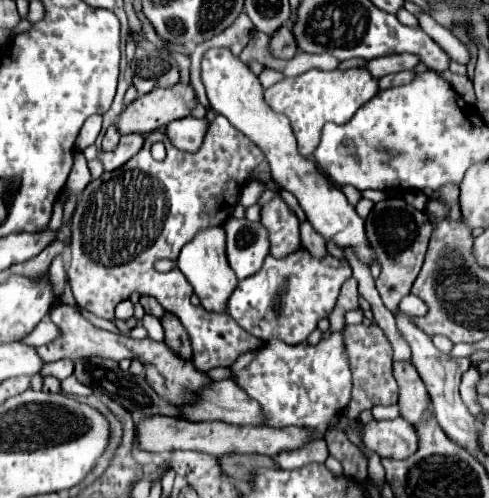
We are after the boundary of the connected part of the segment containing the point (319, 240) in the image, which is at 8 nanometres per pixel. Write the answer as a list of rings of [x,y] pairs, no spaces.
[[[308,221],[300,223],[300,237],[302,237],[304,249],[308,249],[314,257],[324,257],[328,253],[324,237],[320,237],[320,233],[316,233],[316,229],[312,229],[312,225],[308,225]]]

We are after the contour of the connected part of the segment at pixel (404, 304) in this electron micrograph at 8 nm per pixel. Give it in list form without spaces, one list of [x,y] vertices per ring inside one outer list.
[[[406,295],[400,301],[400,311],[408,313],[410,317],[420,317],[420,315],[426,313],[426,303],[420,297],[416,297],[416,295]]]

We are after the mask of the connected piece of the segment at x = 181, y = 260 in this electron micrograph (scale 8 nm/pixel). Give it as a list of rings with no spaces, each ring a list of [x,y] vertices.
[[[208,227],[200,231],[188,245],[184,245],[178,257],[178,269],[186,275],[206,311],[224,313],[224,305],[228,303],[232,289],[238,285],[238,277],[232,273],[226,259],[226,233],[222,227]]]

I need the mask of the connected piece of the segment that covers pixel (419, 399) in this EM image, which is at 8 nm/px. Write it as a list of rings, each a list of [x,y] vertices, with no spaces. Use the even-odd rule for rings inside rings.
[[[394,361],[392,369],[400,387],[400,415],[414,425],[424,417],[428,405],[426,385],[420,381],[420,375],[410,361]]]

